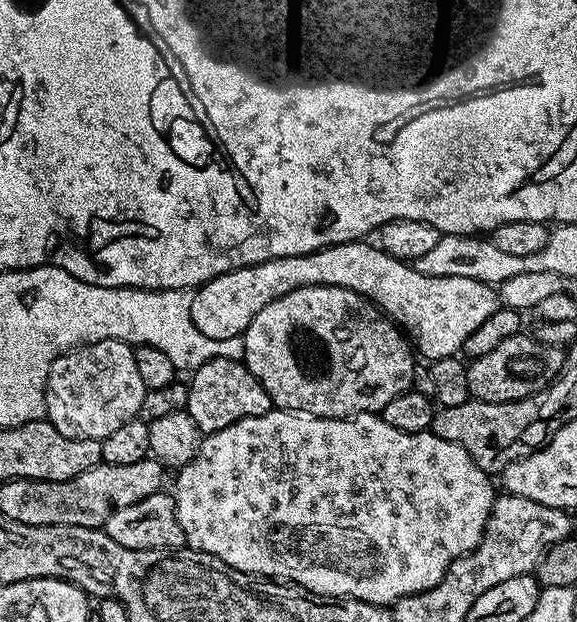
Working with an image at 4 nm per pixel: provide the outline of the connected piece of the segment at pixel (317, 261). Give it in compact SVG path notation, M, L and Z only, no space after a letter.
M370 241L337 243L307 255L280 257L241 267L224 273L216 280L217 287L217 338L238 339L264 305L272 305L272 301L296 289L343 287L363 295L389 315L426 361L457 356L464 341L468 341L472 332L488 321L500 306L498 292L491 284L472 281L472 277L424 277L424 273L416 273L409 262L392 257Z

